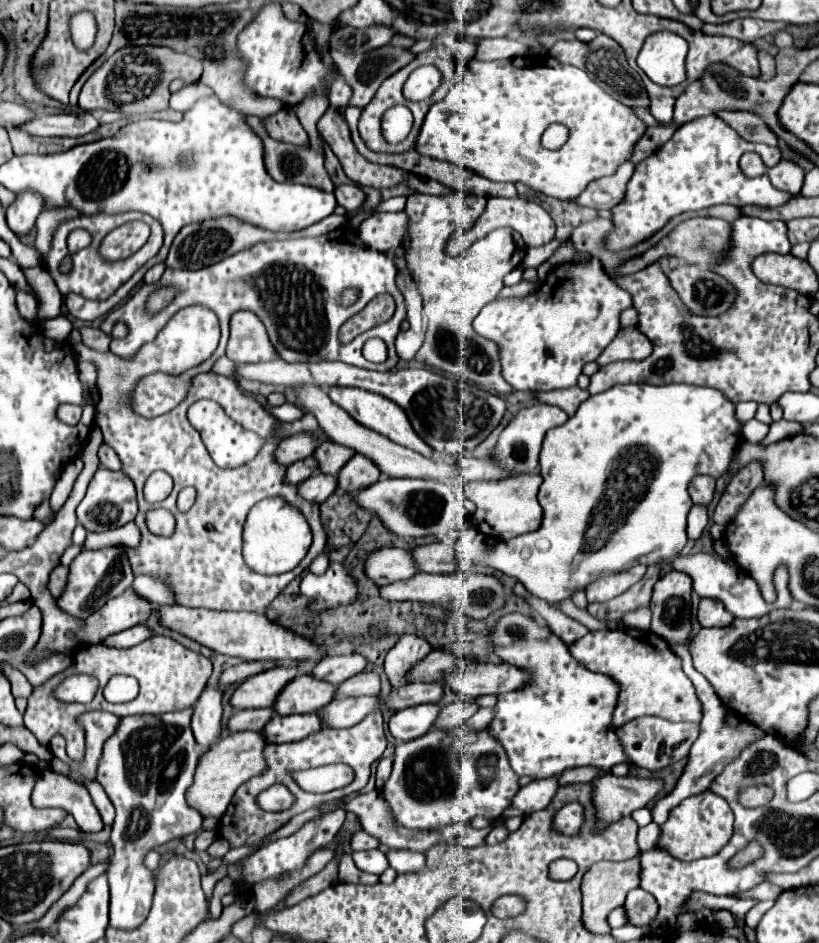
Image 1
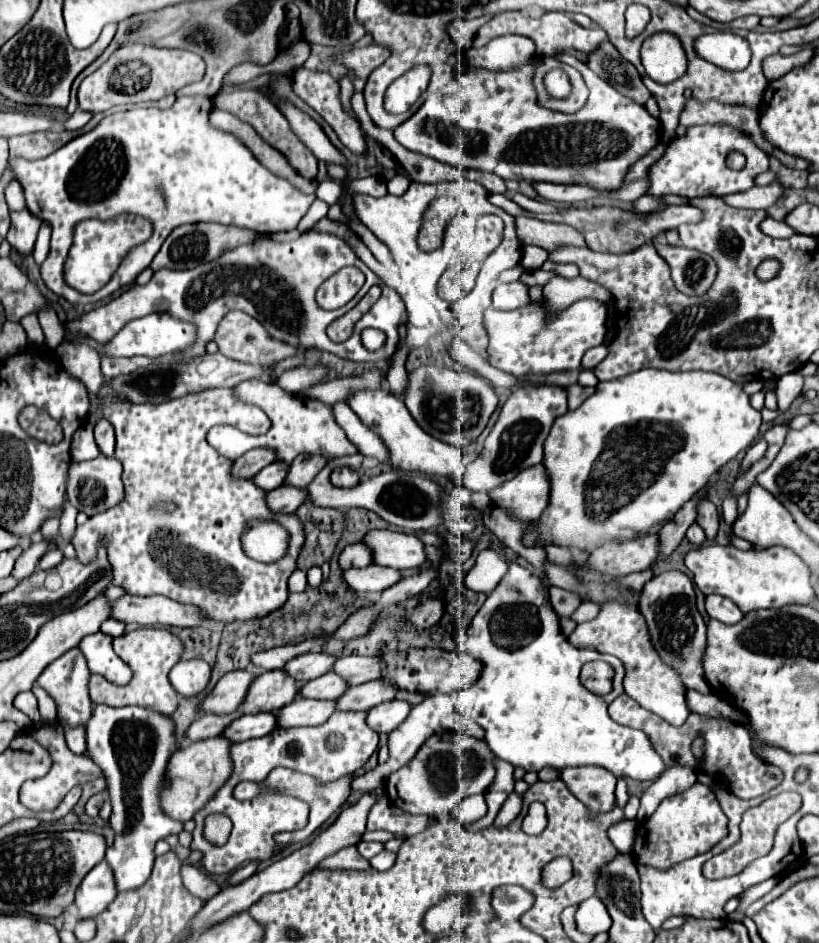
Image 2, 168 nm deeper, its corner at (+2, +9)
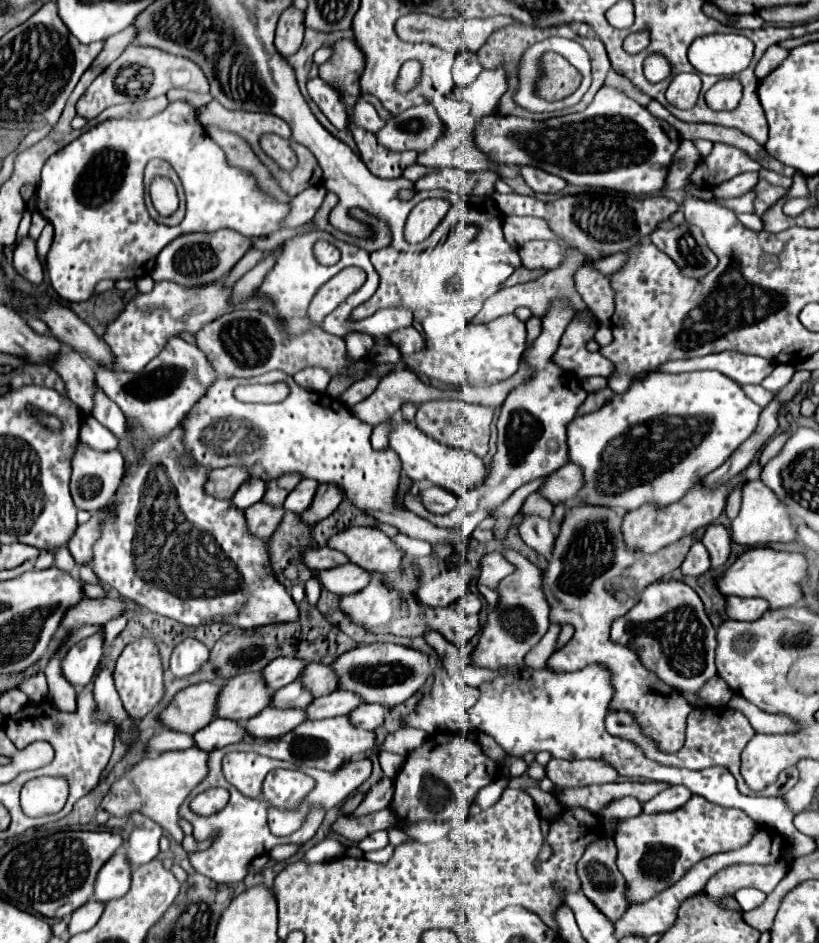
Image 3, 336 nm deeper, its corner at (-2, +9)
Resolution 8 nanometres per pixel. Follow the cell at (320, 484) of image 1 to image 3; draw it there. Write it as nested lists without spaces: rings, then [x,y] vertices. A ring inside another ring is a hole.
[[[258,501],[252,507],[248,507],[244,513],[248,517],[248,529],[254,535],[262,535],[262,539],[266,539],[276,531],[276,527],[280,525],[286,511],[284,511],[282,505],[272,507],[266,501]]]

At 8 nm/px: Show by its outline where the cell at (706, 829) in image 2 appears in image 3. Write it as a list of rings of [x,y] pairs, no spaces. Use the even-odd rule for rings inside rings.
[[[692,795],[680,809],[666,813],[640,813],[618,823],[618,867],[628,883],[630,903],[642,903],[674,885],[692,865],[714,853],[738,849],[752,837],[756,823],[744,811],[716,807],[700,795]]]

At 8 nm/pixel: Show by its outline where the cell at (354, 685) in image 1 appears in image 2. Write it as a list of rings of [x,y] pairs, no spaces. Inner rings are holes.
[[[328,673],[328,675],[322,675],[320,679],[312,679],[312,681],[306,681],[304,687],[300,687],[300,697],[304,699],[338,699],[344,691],[348,689],[348,683],[338,677],[336,673]]]

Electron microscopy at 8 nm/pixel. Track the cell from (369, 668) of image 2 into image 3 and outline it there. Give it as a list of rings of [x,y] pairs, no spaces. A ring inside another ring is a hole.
[[[310,663],[308,671],[304,671],[300,681],[306,687],[312,687],[312,691],[316,691],[316,697],[320,697],[320,695],[328,695],[328,693],[336,691],[338,683],[340,683],[340,677],[338,677],[336,669],[330,667],[330,665]]]

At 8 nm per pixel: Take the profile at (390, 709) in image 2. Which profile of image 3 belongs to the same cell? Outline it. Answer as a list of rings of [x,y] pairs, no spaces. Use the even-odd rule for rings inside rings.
[[[366,703],[364,707],[358,707],[356,711],[352,711],[352,723],[356,723],[356,727],[360,729],[368,729],[374,731],[380,725],[384,725],[388,715],[388,707],[378,705],[378,703]]]

